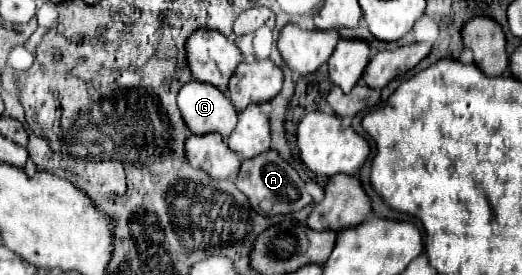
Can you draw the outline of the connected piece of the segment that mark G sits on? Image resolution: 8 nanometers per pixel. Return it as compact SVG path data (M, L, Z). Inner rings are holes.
M196 79L188 81L178 93L178 107L182 111L186 125L194 135L216 131L226 139L230 137L230 133L236 129L236 123L238 123L238 109L232 105L232 99L226 93L222 93L218 87L204 81L196 81Z

